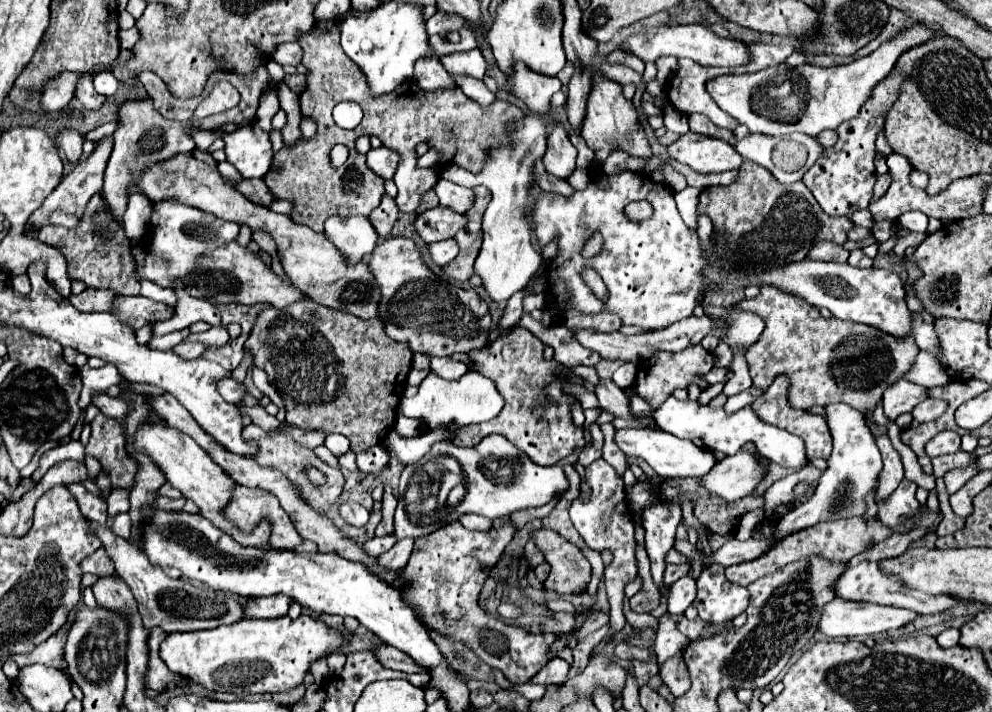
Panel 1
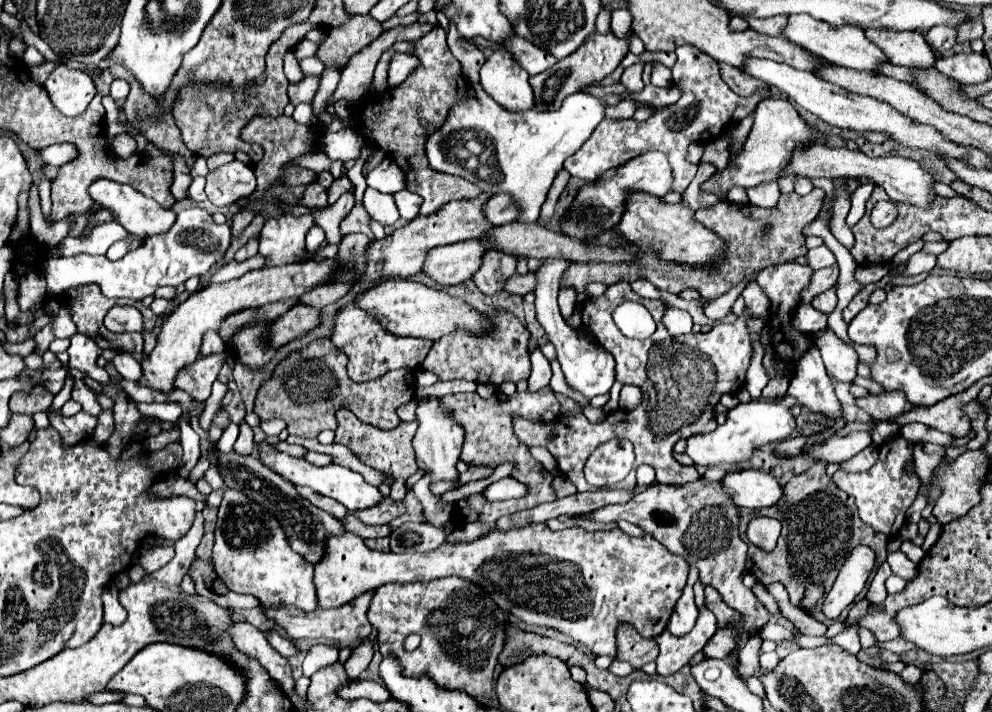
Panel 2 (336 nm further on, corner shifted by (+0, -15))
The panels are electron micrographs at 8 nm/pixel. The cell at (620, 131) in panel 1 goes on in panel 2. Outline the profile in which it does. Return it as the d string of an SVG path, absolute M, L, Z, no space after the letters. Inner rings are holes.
M630 192L626 196L624 214L616 228L618 232L622 232L622 236L626 236L626 240L634 240L634 244L638 244L640 250L646 248L658 250L664 260L702 266L702 264L716 262L718 256L722 256L724 252L724 242L708 228L694 222L688 206L666 204L658 196L646 192Z

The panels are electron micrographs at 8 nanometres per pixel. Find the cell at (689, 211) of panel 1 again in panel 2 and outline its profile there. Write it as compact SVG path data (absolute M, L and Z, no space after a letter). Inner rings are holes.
M666 308L662 316L662 324L672 336L680 336L692 330L692 316L680 308Z

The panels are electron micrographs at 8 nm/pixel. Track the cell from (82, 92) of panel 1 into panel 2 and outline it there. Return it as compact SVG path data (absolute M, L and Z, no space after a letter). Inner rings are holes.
M60 64L50 74L44 88L50 94L52 104L66 116L82 114L96 96L96 86L92 78L66 64Z

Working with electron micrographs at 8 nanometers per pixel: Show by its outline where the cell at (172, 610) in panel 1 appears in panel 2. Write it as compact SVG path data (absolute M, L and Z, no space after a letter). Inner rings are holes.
M234 622L232 626L228 626L228 636L242 654L258 660L268 670L268 674L282 684L286 694L294 690L288 660L268 644L264 634L256 626L252 626L250 622Z

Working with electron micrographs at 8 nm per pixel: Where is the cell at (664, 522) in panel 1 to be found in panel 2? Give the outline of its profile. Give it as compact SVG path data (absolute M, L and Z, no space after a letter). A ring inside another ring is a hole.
M616 282L606 288L598 298L588 298L582 308L586 318L586 328L592 330L592 336L616 358L616 380L626 384L640 384L644 392L644 402L630 412L616 410L610 412L602 422L588 422L584 416L566 418L560 416L554 422L530 422L520 416L514 418L514 434L526 446L544 446L558 460L562 474L578 488L578 492L588 490L582 468L592 454L592 448L608 442L608 438L628 438L634 444L634 468L628 476L616 485L617 489L632 490L636 487L636 470L640 464L650 464L656 470L656 482L662 484L690 484L700 478L694 466L682 466L674 460L672 448L676 440L688 438L692 434L712 432L716 420L712 418L712 404L718 402L722 394L734 394L746 382L746 370L752 356L752 346L746 330L744 318L738 318L732 324L716 324L710 332L690 332L684 336L670 336L662 326L660 318L664 312L662 300L648 300L630 288L628 282ZM624 302L640 302L654 316L656 332L648 340L630 340L612 320L612 312ZM656 430L672 434L658 434ZM550 434L556 434L554 440L548 440Z

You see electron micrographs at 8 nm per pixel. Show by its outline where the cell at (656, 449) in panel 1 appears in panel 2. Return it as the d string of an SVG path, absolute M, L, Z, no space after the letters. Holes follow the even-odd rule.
M746 468L740 472L726 472L720 482L734 504L746 508L764 508L776 504L782 494L780 482L762 470Z

